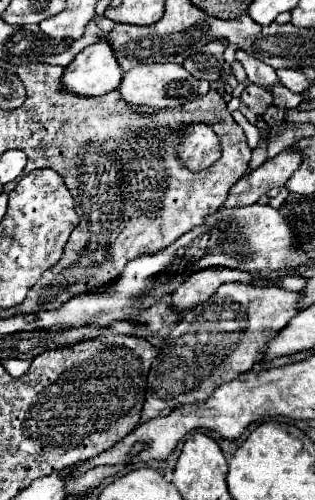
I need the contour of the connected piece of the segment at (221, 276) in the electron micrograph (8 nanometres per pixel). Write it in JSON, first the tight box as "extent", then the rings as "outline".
{"extent":[171,268,253,310],"outline":[[[205,268],[203,272],[195,272],[195,276],[189,276],[171,294],[171,304],[177,310],[195,308],[197,304],[203,304],[209,296],[213,296],[221,284],[233,282],[233,280],[251,284],[253,274],[251,272],[235,272],[231,268]]]}

